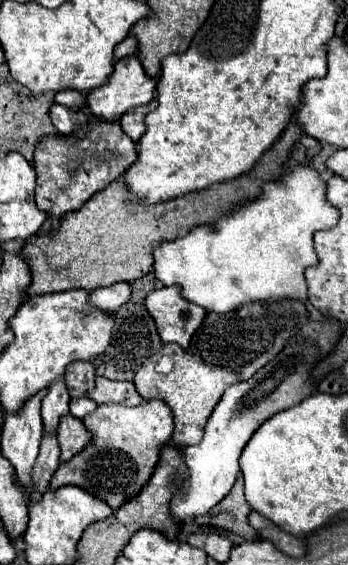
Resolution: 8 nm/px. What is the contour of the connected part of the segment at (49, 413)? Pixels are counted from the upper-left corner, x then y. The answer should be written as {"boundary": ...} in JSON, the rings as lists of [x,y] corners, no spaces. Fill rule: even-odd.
{"boundary":[[[57,380],[47,388],[47,394],[43,398],[43,410],[41,410],[45,430],[53,430],[53,432],[57,430],[59,418],[69,414],[69,400],[71,396],[63,380]]]}

